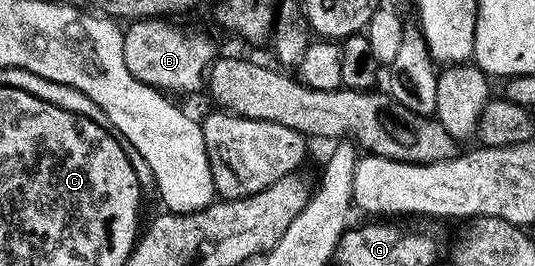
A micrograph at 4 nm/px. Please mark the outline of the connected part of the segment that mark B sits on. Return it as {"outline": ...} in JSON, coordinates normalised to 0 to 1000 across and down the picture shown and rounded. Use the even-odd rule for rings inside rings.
{"outline":[[[271,68],[265,83],[247,83],[230,117],[230,207],[234,211],[234,256],[258,308],[269,308],[275,323],[286,323],[299,346],[312,338],[357,338],[385,282],[389,248],[402,229],[406,192],[402,173],[387,143],[355,143],[342,113],[318,98],[318,79],[293,68]]]}

